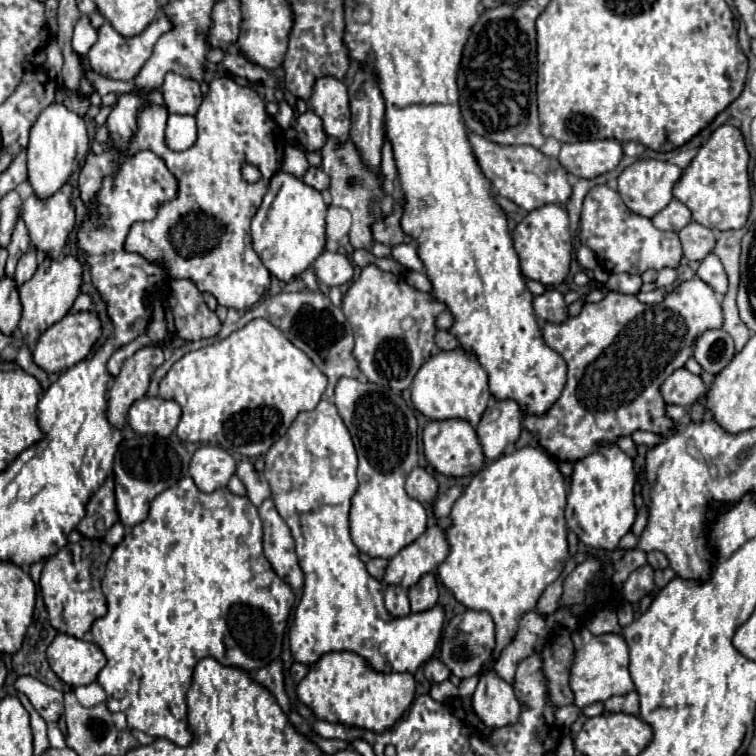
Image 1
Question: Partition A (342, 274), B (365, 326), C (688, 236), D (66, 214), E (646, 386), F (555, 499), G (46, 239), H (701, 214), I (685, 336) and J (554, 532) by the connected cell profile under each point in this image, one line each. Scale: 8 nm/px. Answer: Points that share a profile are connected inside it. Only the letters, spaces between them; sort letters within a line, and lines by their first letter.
A
B
C
D G
E I
F J
H

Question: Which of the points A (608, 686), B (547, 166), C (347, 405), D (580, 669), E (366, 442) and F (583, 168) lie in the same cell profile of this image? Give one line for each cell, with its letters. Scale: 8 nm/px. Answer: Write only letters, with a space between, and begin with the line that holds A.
A D
B
C E
F

